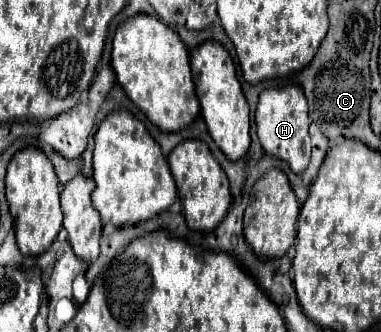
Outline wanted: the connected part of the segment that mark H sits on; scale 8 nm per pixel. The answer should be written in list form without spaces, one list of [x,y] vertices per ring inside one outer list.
[[[286,84],[282,88],[266,88],[258,98],[256,126],[258,126],[258,140],[266,154],[286,160],[296,174],[302,174],[306,170],[310,162],[310,136],[308,136],[310,120],[308,120],[308,104],[298,84]]]

